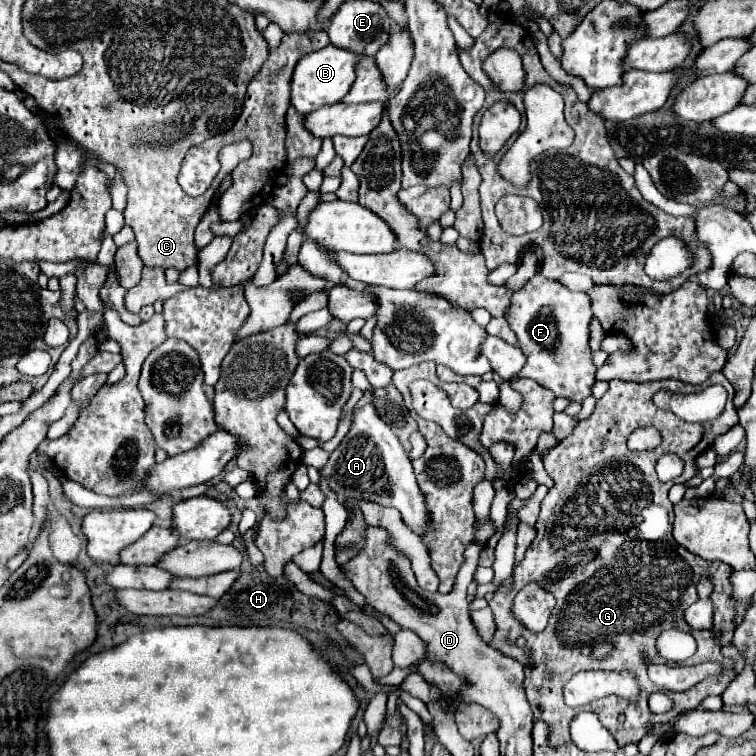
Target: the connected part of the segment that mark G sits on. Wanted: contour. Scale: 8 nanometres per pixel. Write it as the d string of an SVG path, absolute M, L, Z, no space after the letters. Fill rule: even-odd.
M721 371L713 373L709 381L727 387L727 405L715 421L705 423L687 423L673 413L653 405L653 395L659 389L687 395L703 391L705 385L693 387L675 379L649 383L617 379L609 381L609 391L597 401L591 417L579 421L575 431L543 457L545 471L553 477L555 487L549 489L541 503L541 513L535 525L537 537L527 549L525 557L513 569L513 585L497 589L489 601L497 623L497 631L489 645L503 651L507 657L521 661L525 667L525 693L533 709L533 719L555 727L559 735L565 733L565 727L581 711L597 713L619 747L627 743L639 743L647 733L647 729L641 729L641 693L637 701L625 701L619 695L607 695L581 707L567 707L563 701L563 687L575 675L575 671L587 669L587 665L603 671L625 671L625 667L631 667L639 683L643 653L647 653L653 663L663 663L663 657L655 647L663 623L667 627L689 631L697 639L697 653L679 665L697 665L705 661L721 663L721 647L733 637L735 601L731 599L729 591L731 567L717 561L707 563L673 541L673 505L667 499L667 491L671 489L673 481L661 483L655 473L657 459L665 453L675 453L685 463L679 477L691 479L697 473L697 455L711 447L717 435L727 433L733 425L739 423L737 409L733 407L731 383ZM645 425L659 427L663 437L661 445L645 453L629 451L627 435ZM705 573L709 573L713 583L711 599L715 603L715 627L711 631L693 631L683 619L683 609L697 601L697 583ZM533 581L539 583L545 591L551 591L557 601L549 617L549 625L541 633L529 633L523 627L517 629L517 621L513 621L511 615L513 597ZM645 609L655 609L655 613L661 609L663 623L645 631ZM517 631L527 639L525 649L515 645L501 645L501 639L515 641ZM713 631L721 631L721 637L715 639ZM603 641L609 641L613 651L605 659L593 659L593 643ZM617 707L621 707L619 711L627 717L621 727L617 727Z

